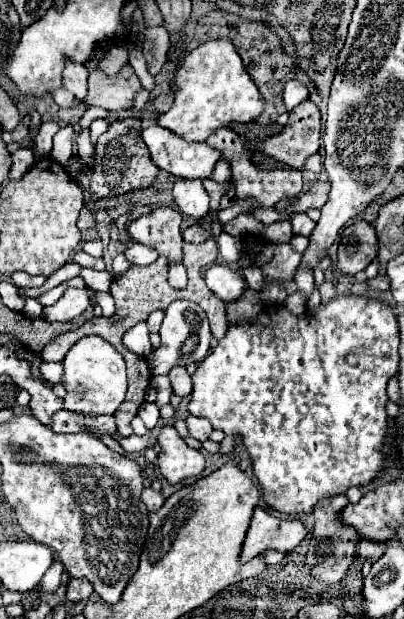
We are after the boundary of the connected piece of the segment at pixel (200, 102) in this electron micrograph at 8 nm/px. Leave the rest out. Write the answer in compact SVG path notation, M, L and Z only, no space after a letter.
M208 39L200 47L184 57L184 65L178 71L180 91L168 113L158 117L158 125L170 129L186 141L206 141L216 129L230 123L256 121L264 109L264 99L244 69L242 59L230 39Z

